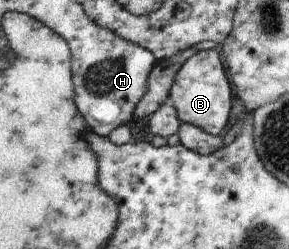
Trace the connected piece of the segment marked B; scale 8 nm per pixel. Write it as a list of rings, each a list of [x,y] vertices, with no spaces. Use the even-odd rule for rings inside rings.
[[[216,49],[201,50],[182,65],[169,90],[169,104],[174,107],[181,125],[198,127],[212,136],[220,136],[220,133],[226,129],[232,109],[233,93],[225,68]]]

